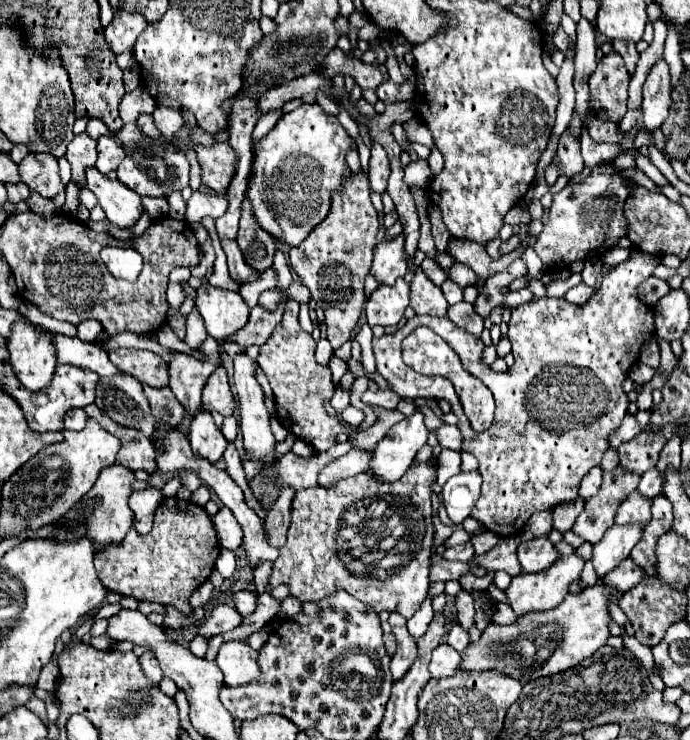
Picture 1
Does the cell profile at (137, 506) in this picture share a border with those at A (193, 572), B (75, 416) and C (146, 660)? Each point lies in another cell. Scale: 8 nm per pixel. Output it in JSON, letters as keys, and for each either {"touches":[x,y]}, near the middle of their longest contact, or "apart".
{"A":{"touches":[152,521]},"B":"apart","C":"apart"}

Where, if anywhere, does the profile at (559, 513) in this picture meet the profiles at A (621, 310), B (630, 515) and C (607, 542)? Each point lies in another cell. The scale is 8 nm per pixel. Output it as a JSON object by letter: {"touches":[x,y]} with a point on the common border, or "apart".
{"A":{"touches":[562,503]},"B":"apart","C":"apart"}

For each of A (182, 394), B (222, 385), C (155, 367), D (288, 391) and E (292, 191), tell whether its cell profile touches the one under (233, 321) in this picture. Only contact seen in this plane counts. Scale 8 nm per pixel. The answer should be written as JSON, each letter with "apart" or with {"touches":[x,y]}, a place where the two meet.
{"A":{"touches":[214,338]},"B":"apart","C":"apart","D":"apart","E":"apart"}

